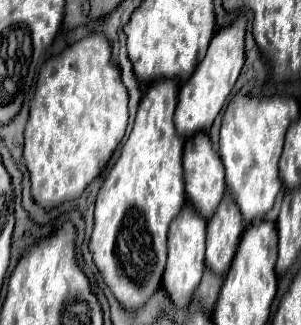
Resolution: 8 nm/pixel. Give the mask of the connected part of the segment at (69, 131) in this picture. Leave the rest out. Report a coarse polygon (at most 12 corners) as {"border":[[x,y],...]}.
{"border":[[90,33],[46,61],[24,163],[34,201],[76,199],[124,137],[128,93]]}

